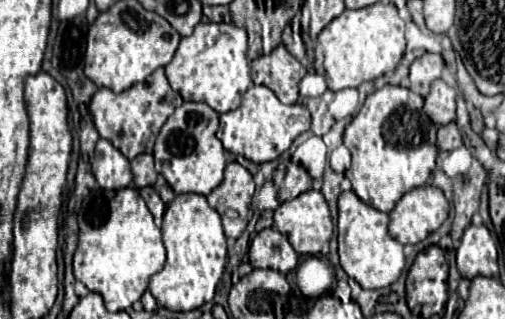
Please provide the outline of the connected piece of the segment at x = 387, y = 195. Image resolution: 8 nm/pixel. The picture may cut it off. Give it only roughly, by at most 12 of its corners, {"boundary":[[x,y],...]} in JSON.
{"boundary":[[383,86],[347,124],[349,180],[391,212],[427,184],[437,126]]}

